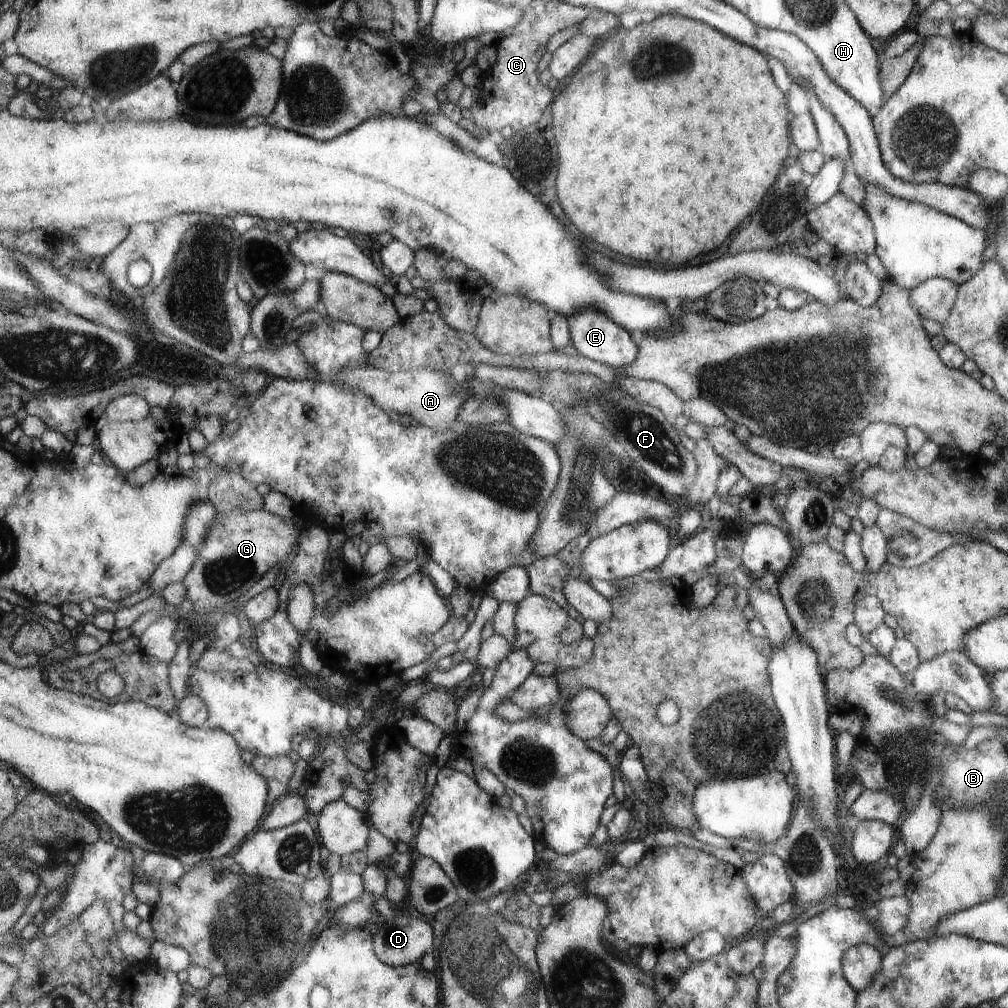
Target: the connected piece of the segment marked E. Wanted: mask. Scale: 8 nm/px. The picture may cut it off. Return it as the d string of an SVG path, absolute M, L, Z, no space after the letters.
M579 309L566 319L569 329L569 344L573 345L577 354L619 370L635 358L637 352L636 336L607 318L601 311Z

